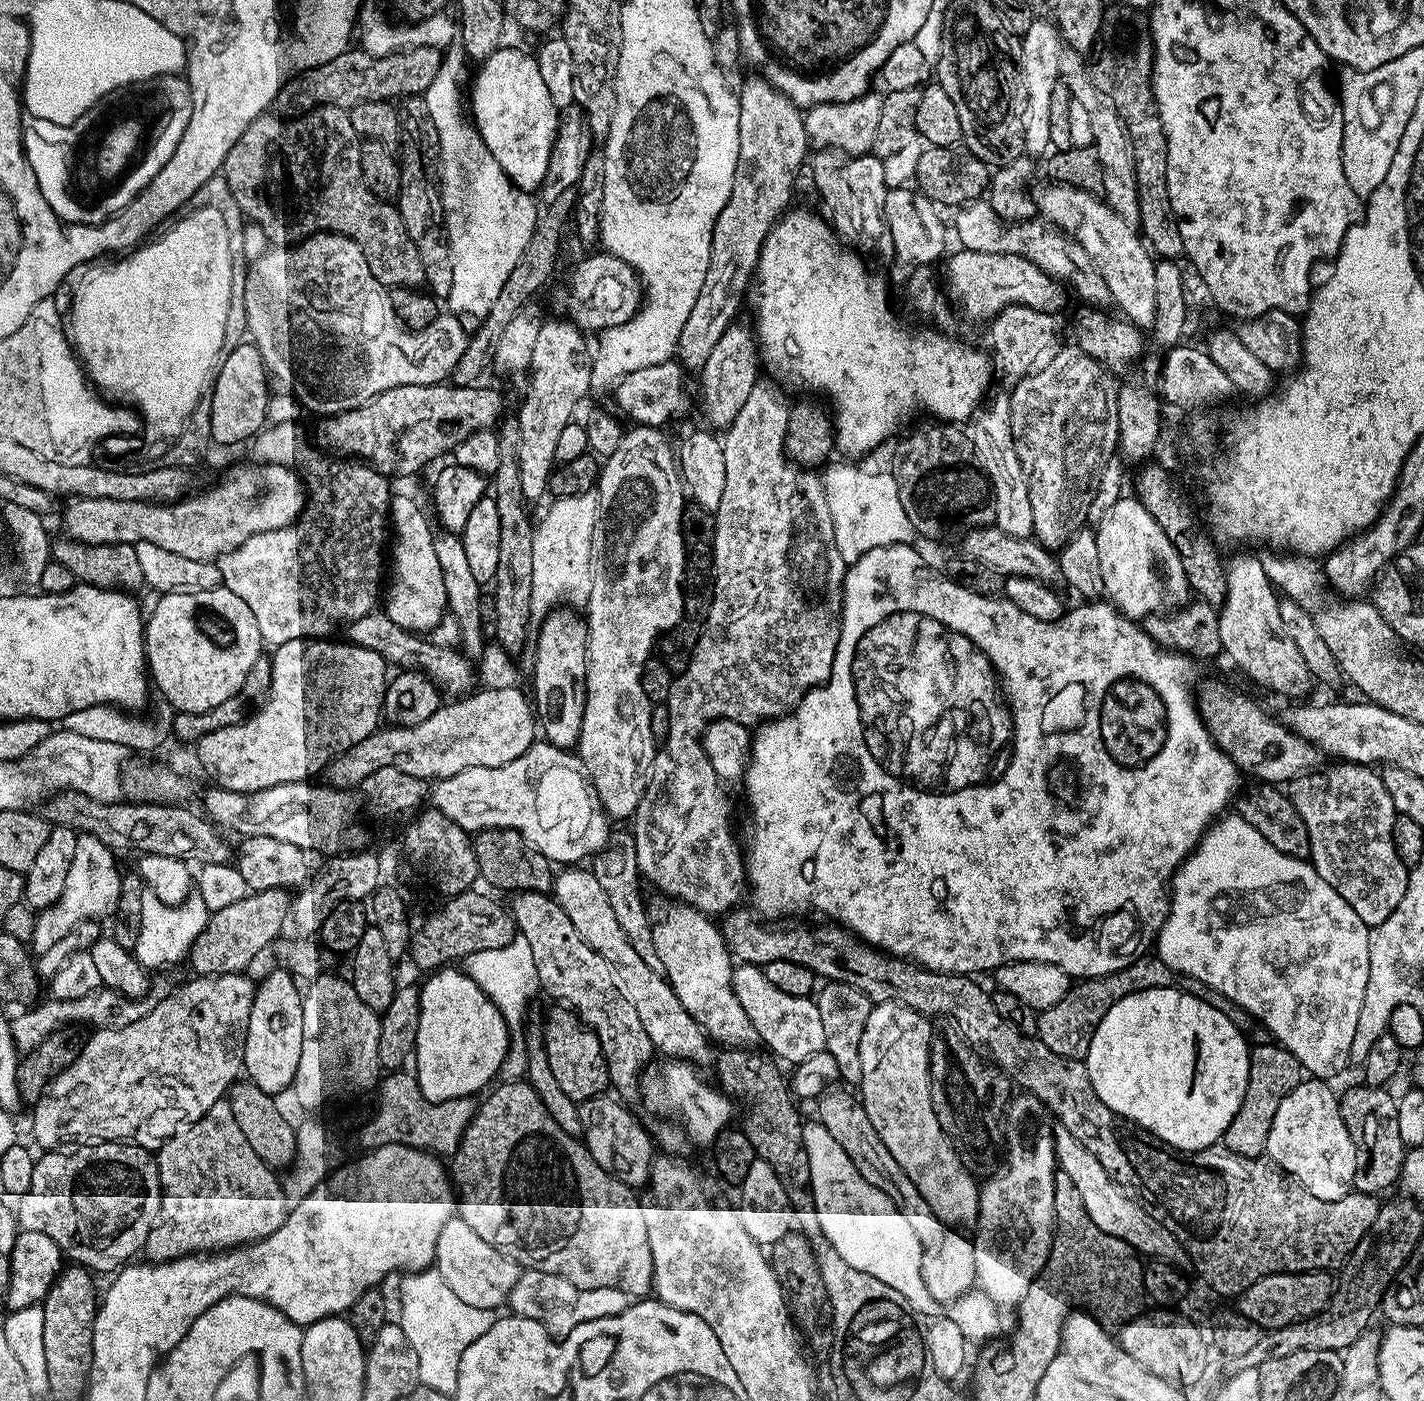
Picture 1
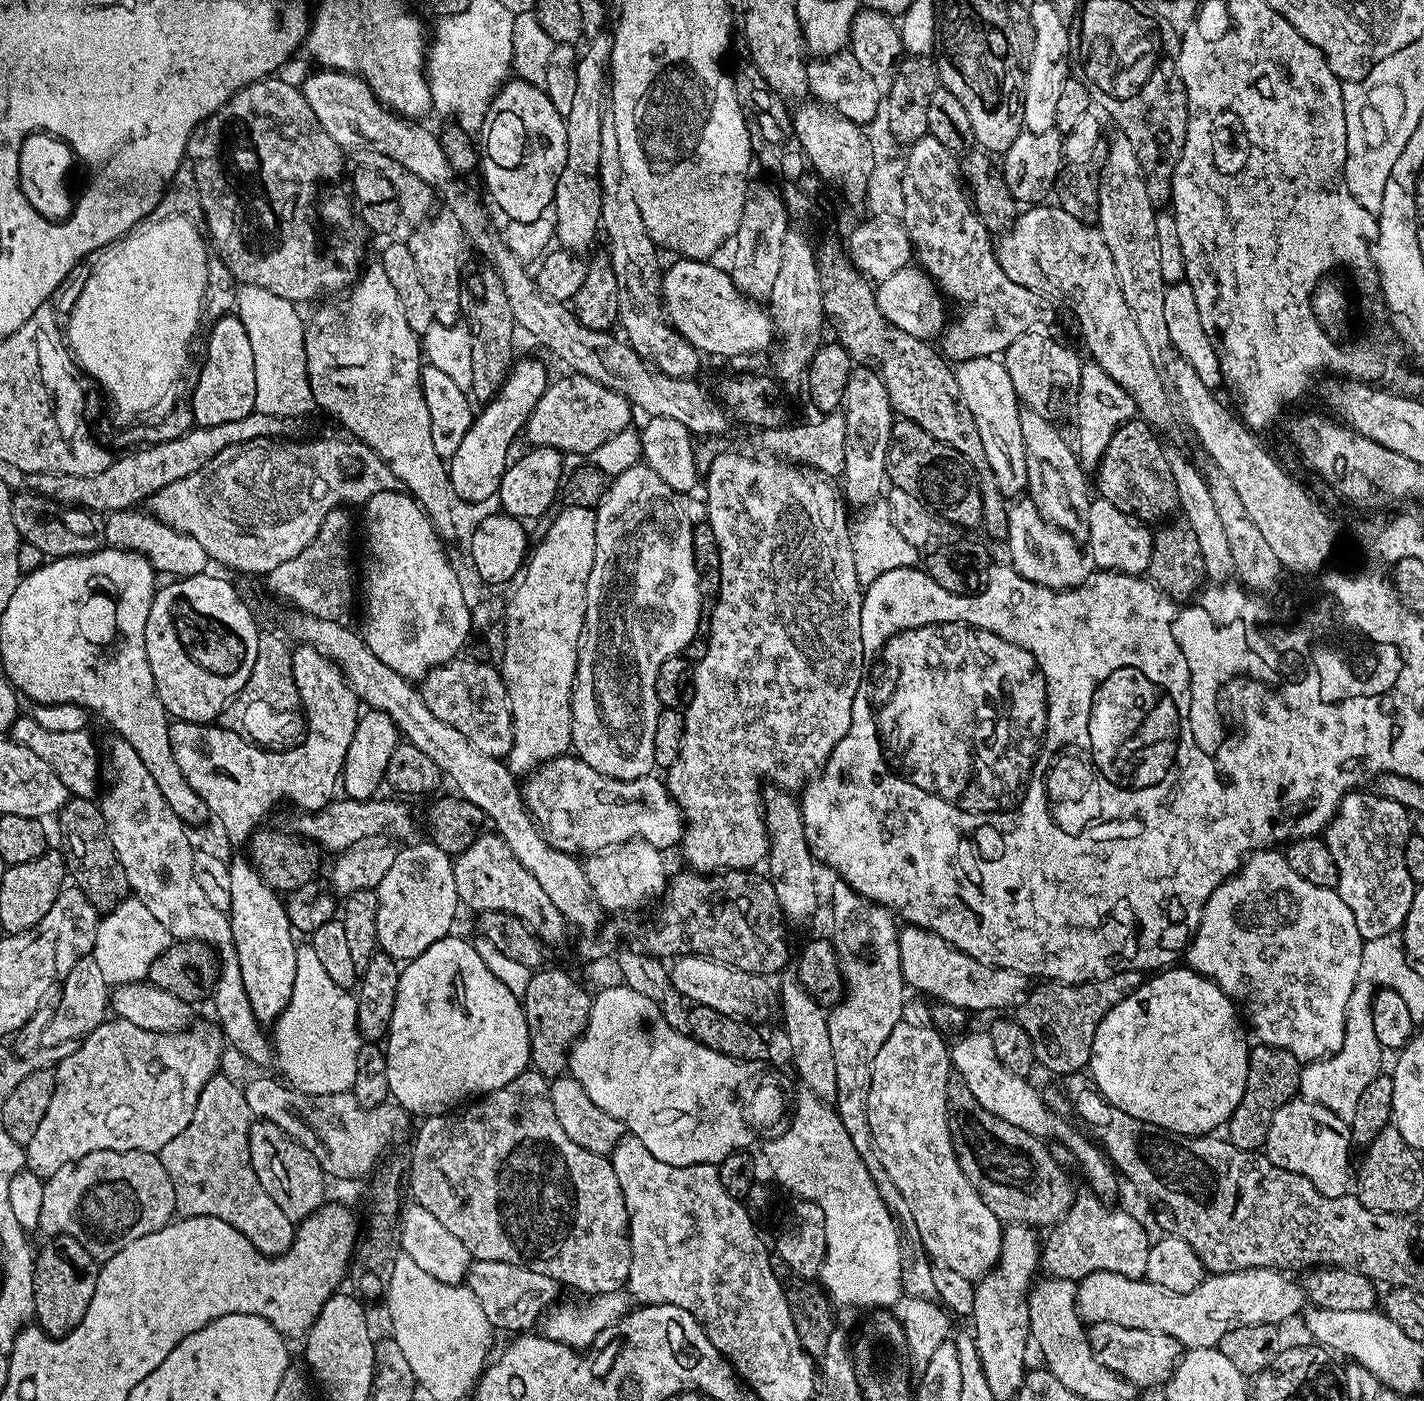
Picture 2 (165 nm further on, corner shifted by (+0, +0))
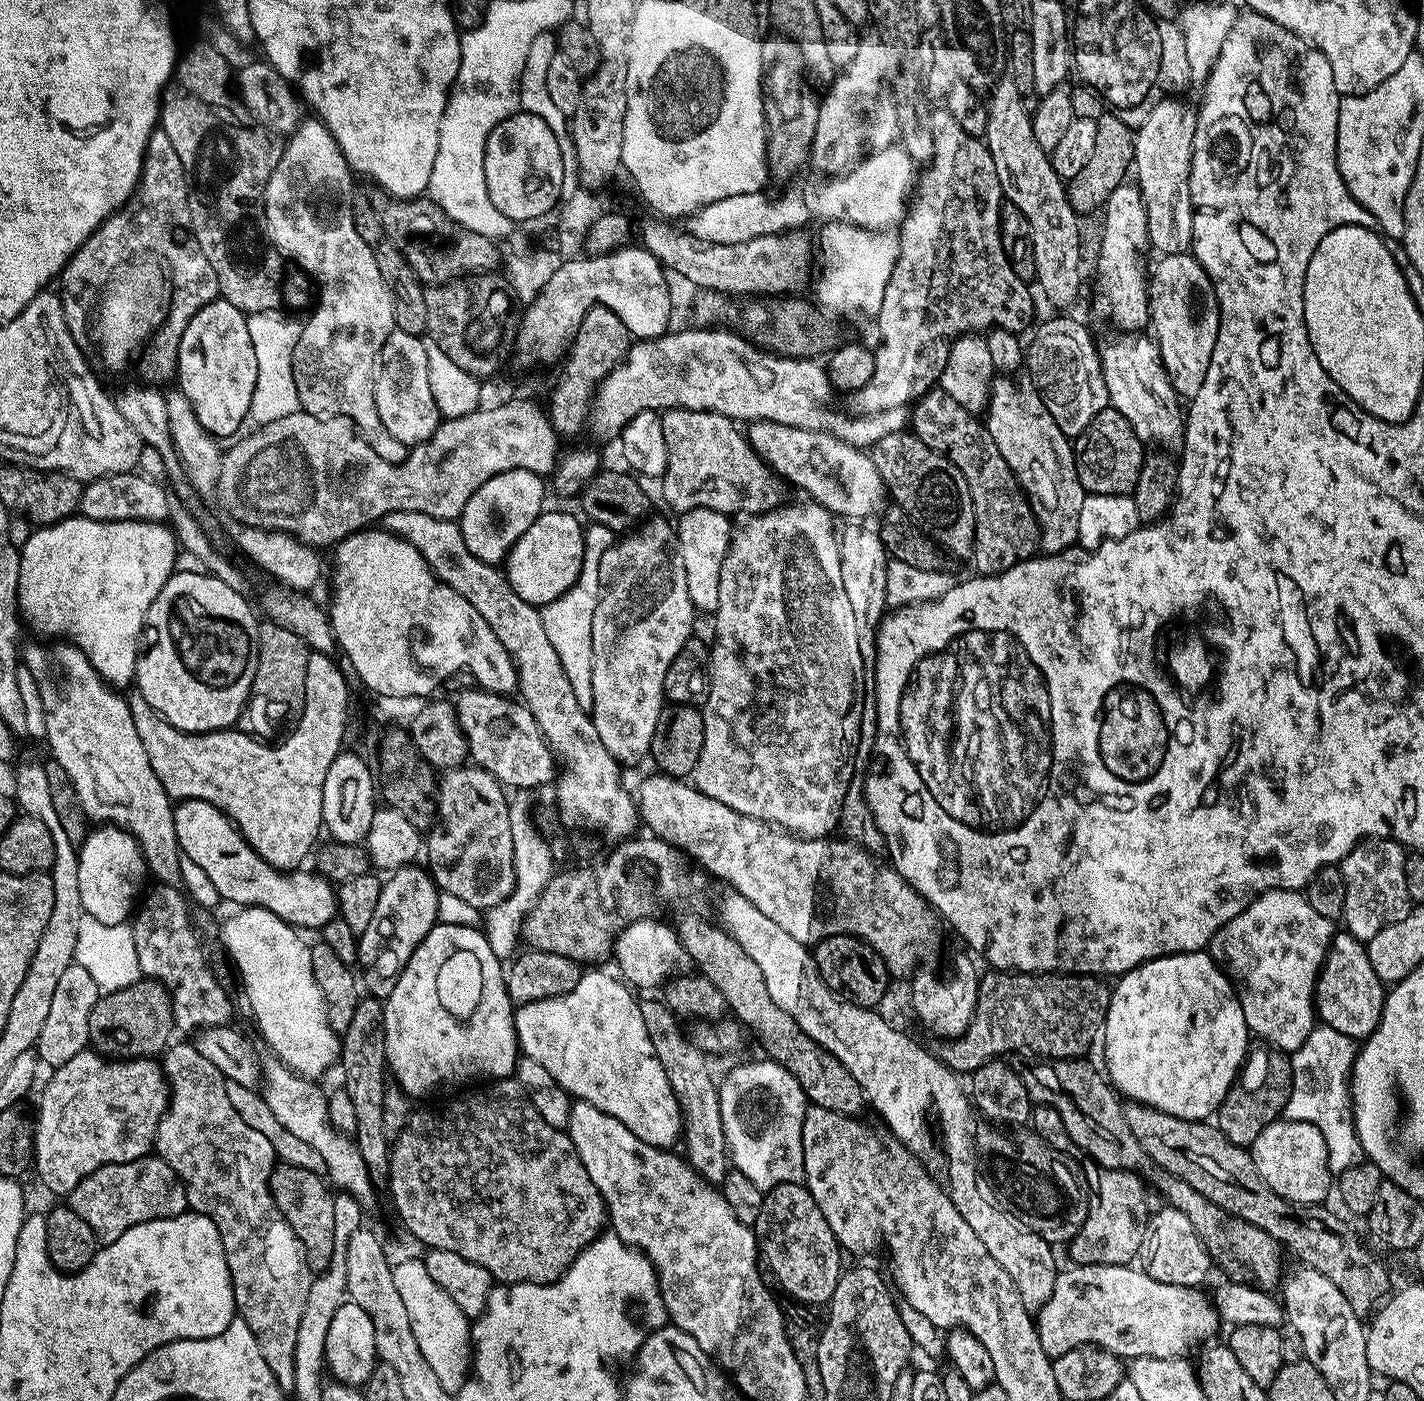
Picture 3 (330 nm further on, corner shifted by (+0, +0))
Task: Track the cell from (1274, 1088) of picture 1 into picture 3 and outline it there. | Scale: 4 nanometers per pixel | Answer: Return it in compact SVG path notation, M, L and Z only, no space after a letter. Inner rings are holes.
M1253 1047L1244 1058L1244 1067L1232 1083L1232 1089L1214 1113L1214 1120L1230 1138L1230 1142L1251 1146L1254 1138L1266 1130L1275 1120L1281 1119L1292 1089L1292 1062L1285 1053L1271 1047Z

